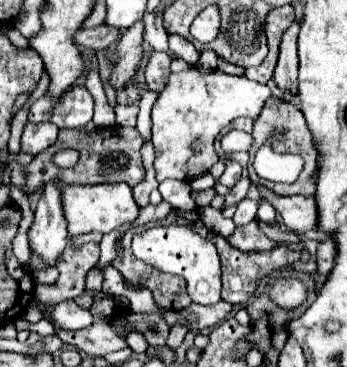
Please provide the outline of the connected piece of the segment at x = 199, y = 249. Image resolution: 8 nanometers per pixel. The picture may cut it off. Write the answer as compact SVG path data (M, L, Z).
M154 226L144 232L138 232L132 240L132 252L136 258L152 264L154 268L186 278L188 294L194 302L210 306L220 302L220 288L222 288L222 272L216 246L202 238L200 234L192 232L186 226Z

